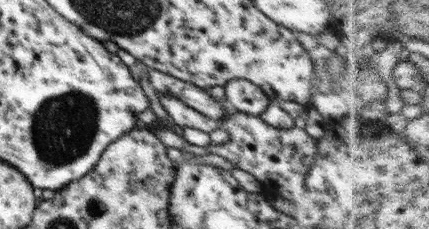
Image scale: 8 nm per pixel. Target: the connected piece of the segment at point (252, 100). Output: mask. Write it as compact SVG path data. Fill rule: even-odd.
M243 78L228 81L224 89L225 98L234 111L260 115L271 103L271 98L263 92L260 86Z

